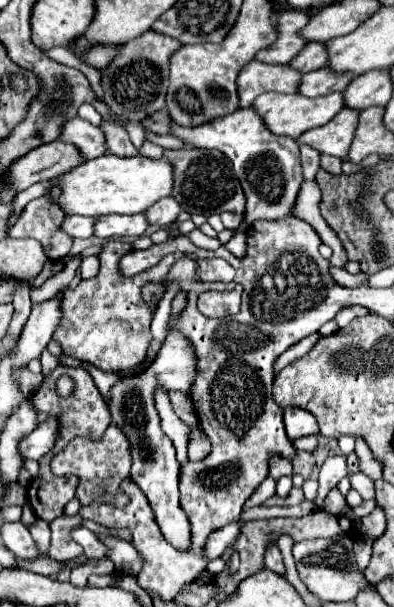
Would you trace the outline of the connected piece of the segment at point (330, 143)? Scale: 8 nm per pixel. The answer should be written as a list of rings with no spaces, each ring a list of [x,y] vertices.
[[[342,110],[328,124],[312,128],[296,138],[298,144],[308,144],[320,154],[330,154],[344,158],[348,154],[348,144],[352,144],[352,136],[356,130],[358,112]]]

